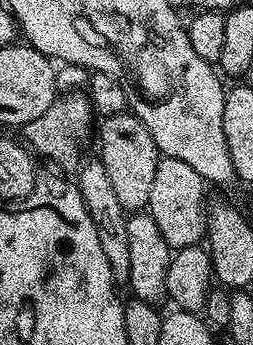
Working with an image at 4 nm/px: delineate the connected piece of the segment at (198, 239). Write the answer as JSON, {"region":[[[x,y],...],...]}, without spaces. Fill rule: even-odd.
{"region":[[[161,156],[158,172],[154,175],[154,188],[150,191],[150,199],[146,212],[158,223],[158,231],[162,231],[162,239],[175,251],[191,245],[201,244],[208,232],[208,209],[204,205],[203,177],[190,167],[190,163],[182,163],[182,159]]]}

